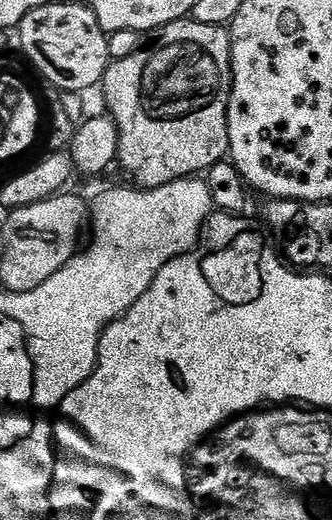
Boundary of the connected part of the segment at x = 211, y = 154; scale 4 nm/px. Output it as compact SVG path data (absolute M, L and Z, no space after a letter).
M183 19L168 23L157 34L155 49L143 47L128 55L128 59L111 60L102 77L100 92L106 96L108 116L118 128L118 160L135 186L155 189L185 177L205 174L218 161L227 160L228 103L230 102L229 28Z

